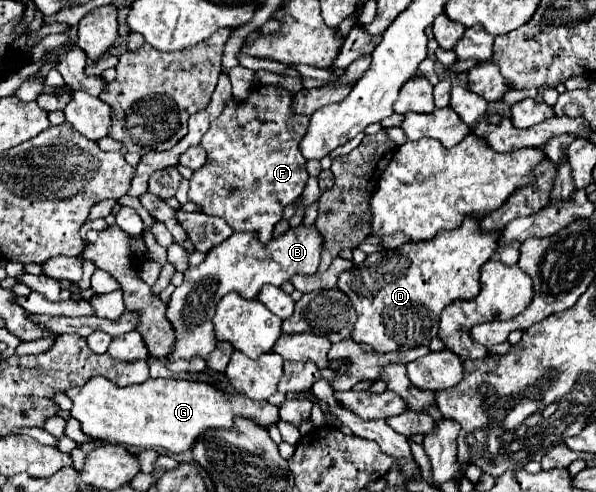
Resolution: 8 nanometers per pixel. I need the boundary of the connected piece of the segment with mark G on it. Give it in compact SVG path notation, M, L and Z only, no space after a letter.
M92 377L84 387L68 389L66 393L72 399L72 417L82 423L82 431L98 441L108 443L120 443L120 445L132 445L142 449L166 449L170 453L184 453L190 451L196 443L196 437L200 433L206 433L208 429L232 429L236 419L250 419L262 427L276 425L280 421L278 407L270 405L268 401L252 401L244 395L232 395L222 389L216 389L208 383L196 383L186 379L146 379L140 385L128 385L128 387L116 387L112 381L104 377Z

